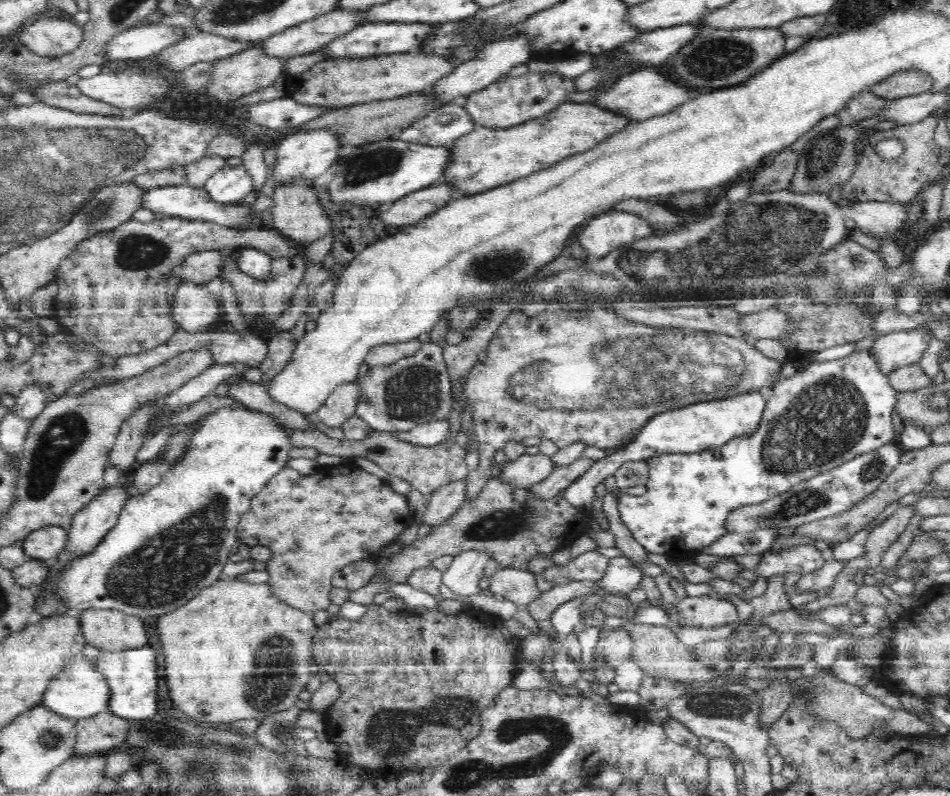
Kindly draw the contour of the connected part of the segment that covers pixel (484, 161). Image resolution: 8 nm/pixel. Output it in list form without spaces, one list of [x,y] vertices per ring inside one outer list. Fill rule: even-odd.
[[[564,102],[560,106],[557,106],[554,110],[550,112],[544,113],[540,115],[538,118],[530,119],[529,121],[516,124],[511,127],[501,128],[501,129],[491,129],[487,126],[478,126],[475,125],[474,130],[471,130],[469,134],[458,138],[456,142],[452,143],[448,150],[448,160],[447,165],[444,167],[443,176],[445,184],[458,195],[461,196],[469,196],[476,193],[484,192],[488,189],[496,188],[497,186],[502,186],[515,180],[530,176],[539,170],[544,170],[546,167],[551,167],[555,165],[557,162],[560,162],[562,159],[574,156],[578,153],[586,152],[591,148],[594,148],[598,143],[602,142],[602,140],[606,140],[606,138],[610,138],[612,134],[616,134],[621,130],[624,130],[626,126],[630,123],[626,117],[620,117],[616,113],[607,112],[607,110],[599,109],[597,106],[594,106],[591,103],[574,103],[574,102]]]

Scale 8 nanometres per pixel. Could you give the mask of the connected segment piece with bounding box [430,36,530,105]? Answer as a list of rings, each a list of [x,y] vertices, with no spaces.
[[[526,36],[513,37],[512,40],[500,40],[493,42],[492,45],[486,45],[481,53],[475,58],[456,65],[450,74],[439,78],[432,85],[432,96],[447,104],[454,103],[454,98],[466,97],[479,90],[485,89],[489,84],[502,80],[506,73],[518,64],[527,64],[530,61],[530,45]]]

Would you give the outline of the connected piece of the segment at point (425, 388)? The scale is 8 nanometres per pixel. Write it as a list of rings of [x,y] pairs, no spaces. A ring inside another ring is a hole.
[[[429,341],[422,344],[413,356],[402,358],[390,366],[372,367],[366,376],[358,379],[360,390],[355,415],[364,419],[374,430],[392,433],[447,420],[452,414],[454,399],[443,350]]]

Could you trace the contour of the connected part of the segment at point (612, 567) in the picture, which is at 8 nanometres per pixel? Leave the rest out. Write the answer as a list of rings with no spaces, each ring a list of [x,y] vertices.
[[[625,555],[616,556],[609,560],[606,572],[601,576],[597,585],[599,586],[599,594],[605,595],[618,595],[618,594],[629,594],[632,590],[636,590],[639,587],[641,578],[643,577],[642,571],[632,564],[629,557]]]

